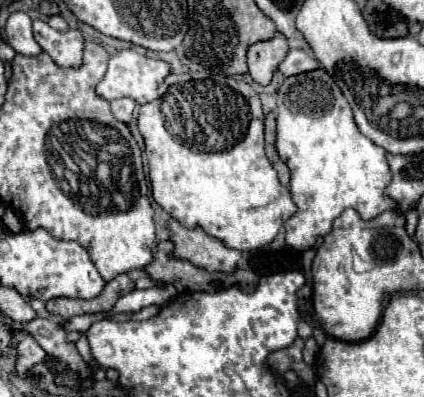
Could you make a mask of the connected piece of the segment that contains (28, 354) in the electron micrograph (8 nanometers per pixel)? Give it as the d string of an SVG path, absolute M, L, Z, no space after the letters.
M22 336L18 344L18 360L16 360L16 376L26 378L26 370L34 364L44 364L46 362L46 352L36 344L32 336Z

